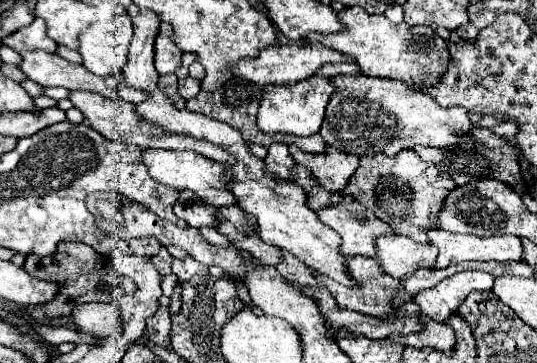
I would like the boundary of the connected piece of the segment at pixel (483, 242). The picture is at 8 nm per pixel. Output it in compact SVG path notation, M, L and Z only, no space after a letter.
M425 229L429 243L439 249L435 267L443 269L461 261L521 261L521 239L515 235L475 237L441 229Z

